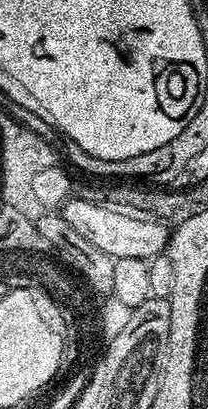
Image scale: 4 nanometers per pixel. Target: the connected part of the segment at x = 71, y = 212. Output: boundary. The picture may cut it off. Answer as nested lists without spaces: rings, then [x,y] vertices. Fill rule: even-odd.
[[[88,197],[70,198],[60,208],[60,215],[65,218],[67,225],[75,229],[86,241],[91,241],[95,249],[103,249],[112,259],[123,257],[139,257],[150,260],[162,254],[168,248],[170,228],[162,220],[152,217],[142,217],[125,209],[110,207],[104,203],[94,203]]]

